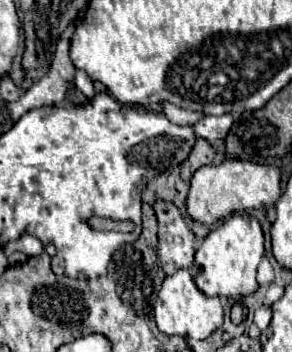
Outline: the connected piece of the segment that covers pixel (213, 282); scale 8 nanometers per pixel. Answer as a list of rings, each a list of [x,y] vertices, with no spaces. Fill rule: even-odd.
[[[231,215],[225,223],[215,227],[195,253],[191,275],[195,285],[207,297],[243,297],[257,291],[257,265],[265,253],[263,231],[251,215]]]

